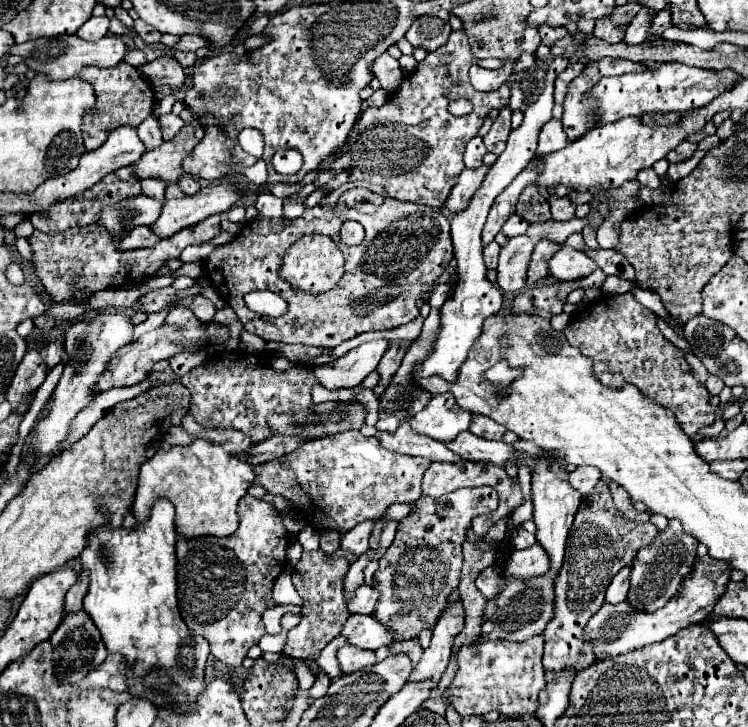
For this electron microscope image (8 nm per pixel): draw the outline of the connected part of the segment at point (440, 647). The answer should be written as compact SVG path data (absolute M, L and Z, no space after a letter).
M459 599L459 603L451 603L451 605L449 605L449 607L443 611L443 615L441 615L439 623L437 623L437 625L435 625L435 629L433 629L431 647L423 651L423 657L421 657L419 665L413 669L413 673L411 673L409 681L433 679L433 681L437 683L437 681L441 679L441 675L443 675L443 671L445 671L445 667L447 667L447 663L449 663L449 657L451 657L453 639L455 639L455 637L461 633L463 625L465 625L465 609L463 609L463 605L461 605L461 599Z

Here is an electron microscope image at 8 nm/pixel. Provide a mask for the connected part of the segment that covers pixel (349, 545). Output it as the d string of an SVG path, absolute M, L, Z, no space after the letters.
M363 521L357 527L353 527L349 533L345 533L341 537L341 549L363 555L369 547L369 535L371 535L373 527L375 527L375 521Z

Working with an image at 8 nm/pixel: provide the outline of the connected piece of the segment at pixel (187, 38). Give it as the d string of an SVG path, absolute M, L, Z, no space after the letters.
M181 35L181 39L171 49L173 51L197 51L199 47L207 47L207 41L203 41L199 35Z

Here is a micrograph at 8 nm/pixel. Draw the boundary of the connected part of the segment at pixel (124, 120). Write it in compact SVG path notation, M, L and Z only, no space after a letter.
M123 61L115 67L111 67L111 69L83 67L83 71L79 71L79 77L93 85L93 91L95 91L95 97L97 97L95 109L87 111L83 115L83 141L85 141L87 151L97 149L99 145L103 145L107 135L115 127L121 127L121 125L139 127L153 113L155 95L153 95L151 85L147 83L147 79L143 79L143 75L135 67L131 67Z

